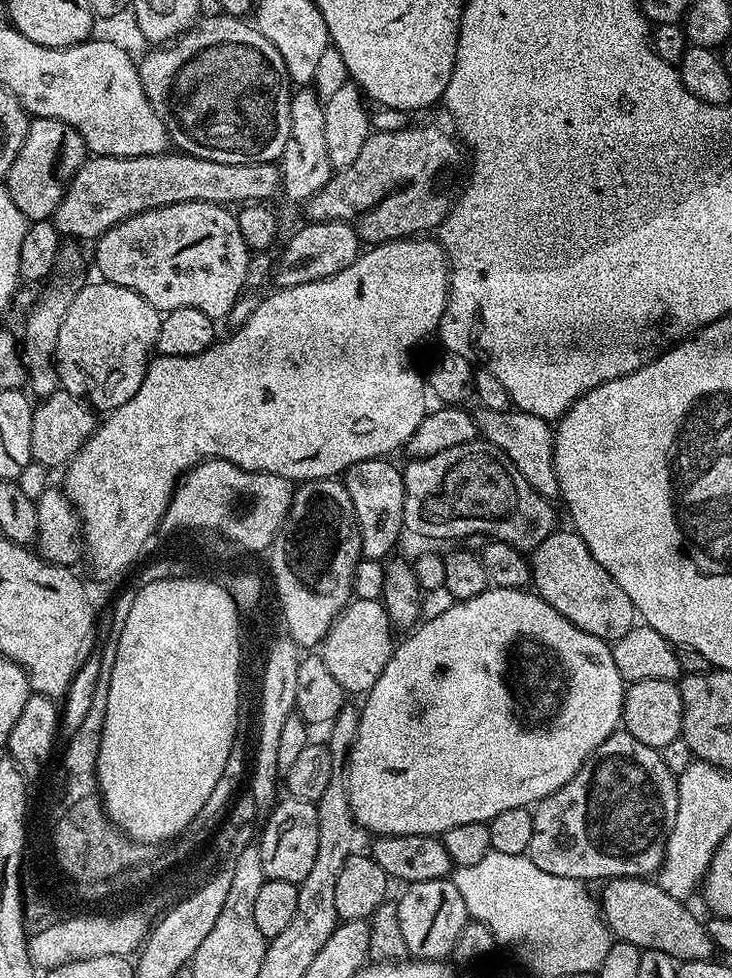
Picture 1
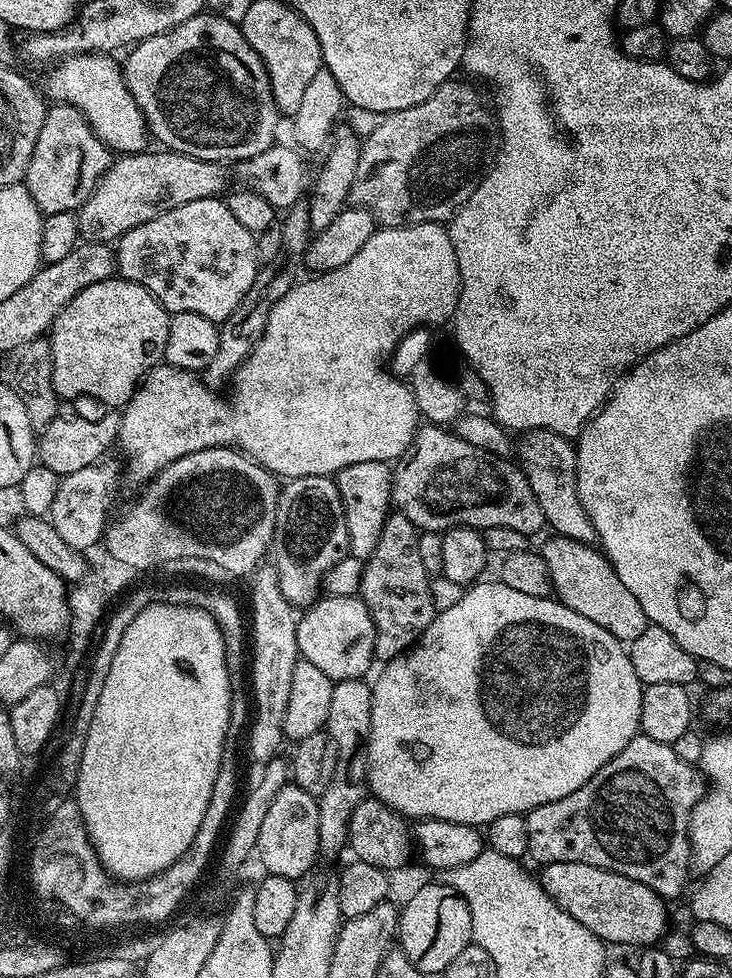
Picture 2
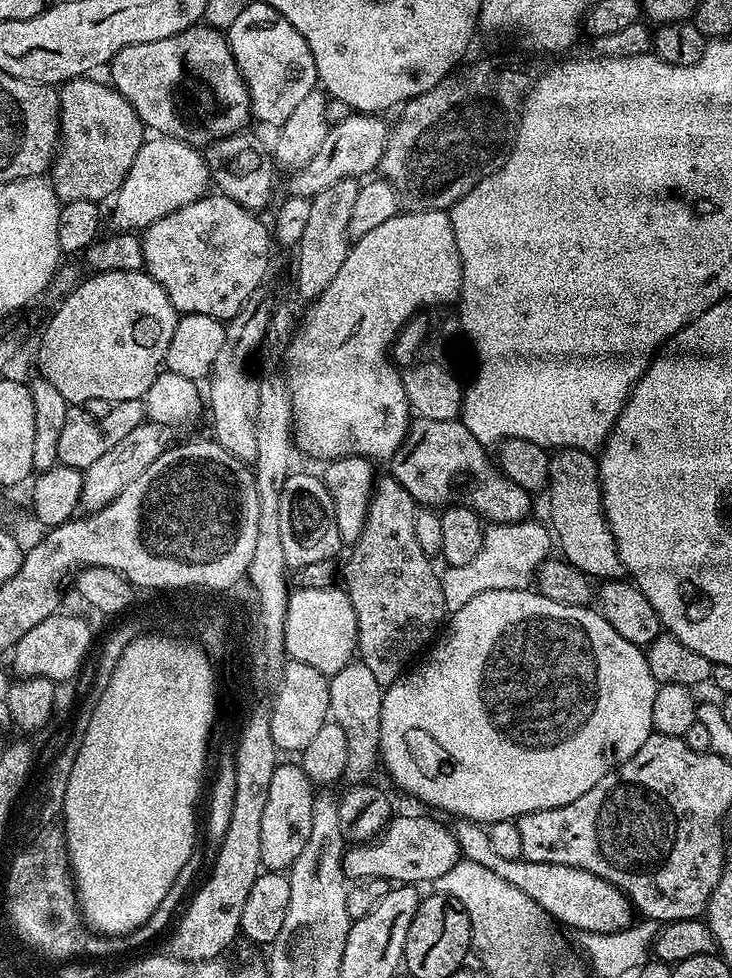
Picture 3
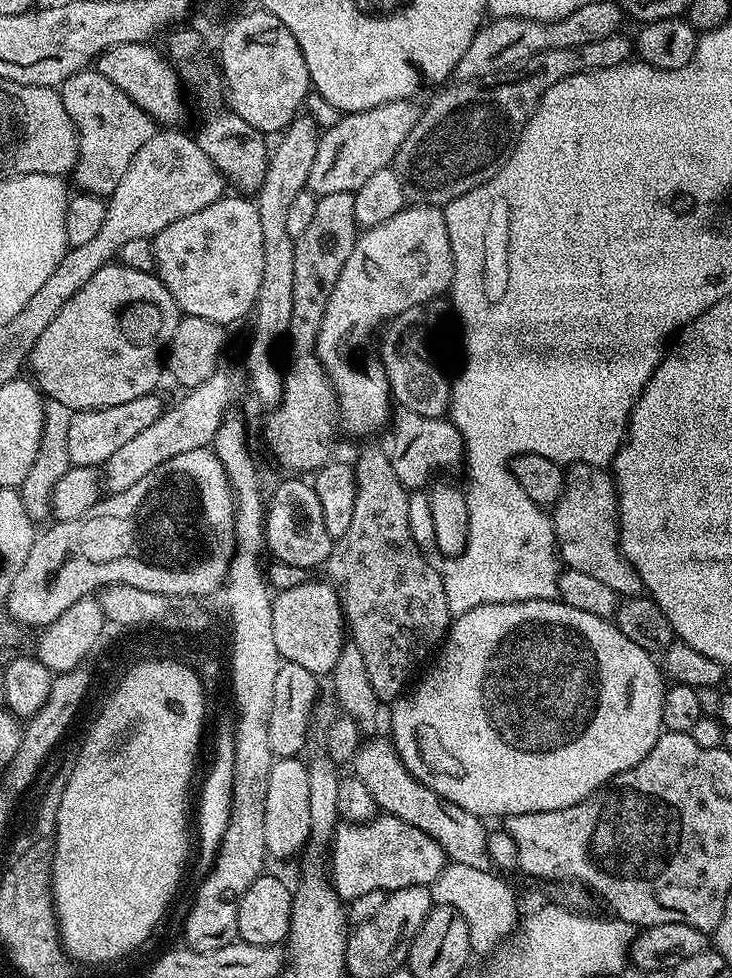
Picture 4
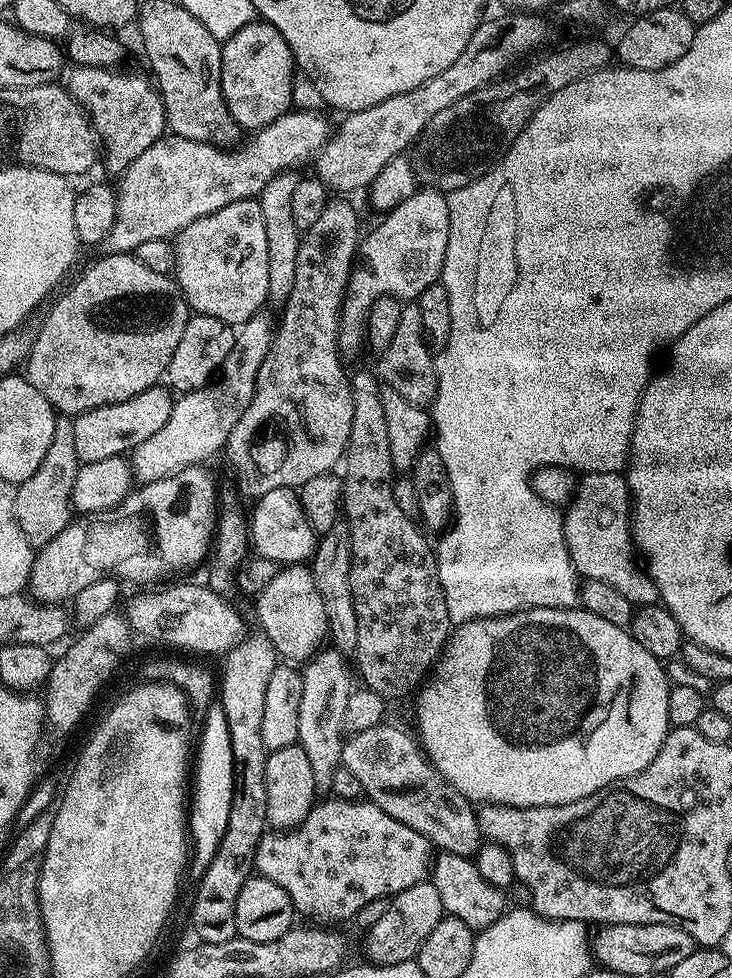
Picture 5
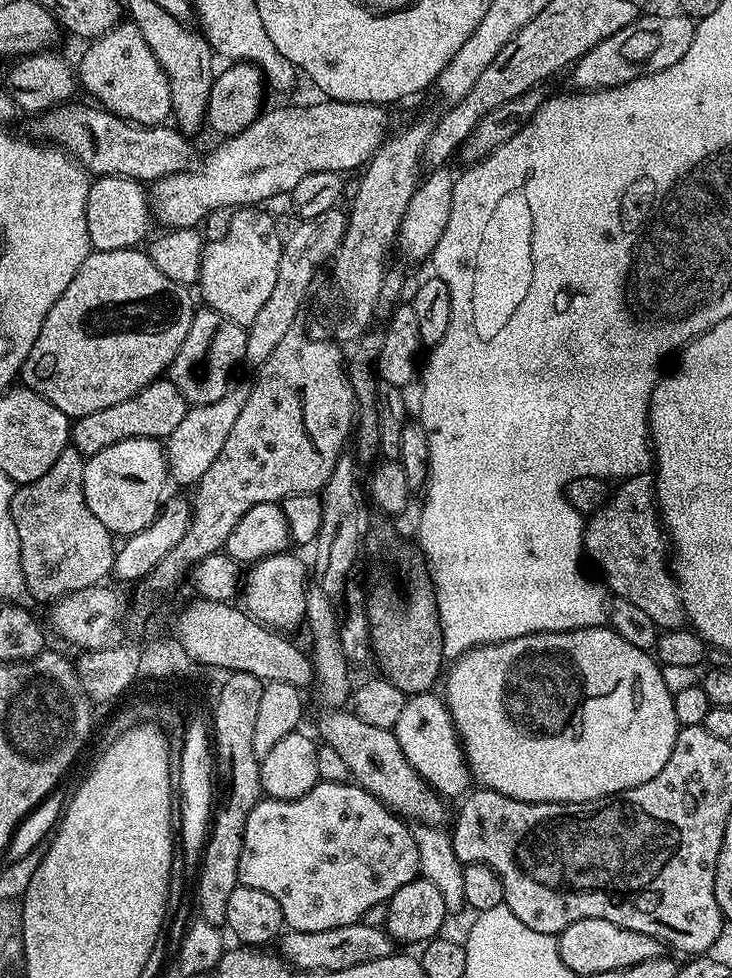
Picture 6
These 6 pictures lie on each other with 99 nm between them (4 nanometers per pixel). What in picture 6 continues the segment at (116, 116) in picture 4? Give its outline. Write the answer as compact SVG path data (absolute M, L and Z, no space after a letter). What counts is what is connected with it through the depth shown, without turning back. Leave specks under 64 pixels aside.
M117 22L106 34L97 36L85 48L88 49L80 56L80 68L78 64L78 82L83 91L85 88L96 99L93 101L98 102L99 107L113 112L115 116L121 116L123 120L130 120L133 124L162 124L172 116L170 82L136 24Z

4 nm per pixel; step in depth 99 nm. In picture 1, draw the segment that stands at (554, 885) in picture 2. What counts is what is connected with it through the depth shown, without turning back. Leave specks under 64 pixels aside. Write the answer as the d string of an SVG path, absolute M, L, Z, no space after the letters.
M622 876L609 879L603 888L604 897L599 897L598 903L608 931L616 940L625 940L642 950L662 950L662 954L670 954L677 962L713 959L714 945L705 921L700 921L685 901L675 900L662 890L659 883L648 878Z

